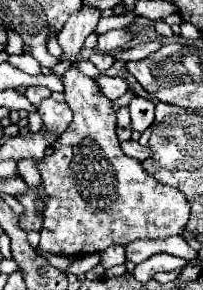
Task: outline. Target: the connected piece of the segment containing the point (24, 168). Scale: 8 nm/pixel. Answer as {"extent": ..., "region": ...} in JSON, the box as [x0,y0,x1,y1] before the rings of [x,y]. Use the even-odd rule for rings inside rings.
{"extent":[17,160,41,186],"region":[[[19,160],[17,168],[19,168],[19,174],[23,176],[23,180],[27,182],[27,186],[39,186],[41,184],[41,174],[39,174],[33,160]]]}

